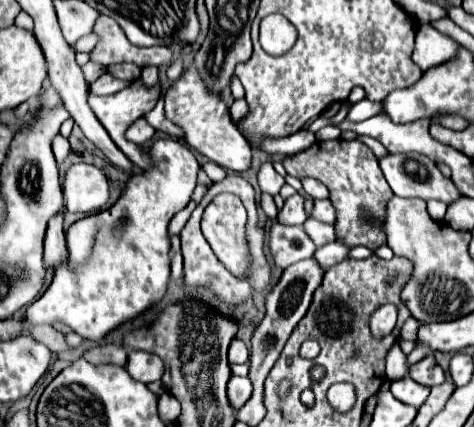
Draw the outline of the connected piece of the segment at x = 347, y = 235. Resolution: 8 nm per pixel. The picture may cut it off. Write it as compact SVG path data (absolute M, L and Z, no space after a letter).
M328 140L328 142L316 142L310 148L306 148L300 154L286 156L282 160L286 172L296 178L316 178L330 190L330 200L336 208L336 234L338 240L344 240L344 244L350 246L366 246L372 252L386 244L386 236L376 224L366 224L362 220L362 214L368 214L372 218L384 216L386 202L392 196L392 190L388 188L388 182L384 180L378 160L372 154L372 150L362 144L360 140Z

